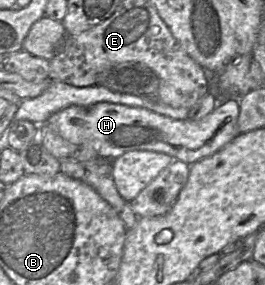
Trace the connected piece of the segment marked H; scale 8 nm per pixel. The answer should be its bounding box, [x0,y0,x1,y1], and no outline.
[44,99,239,165]

